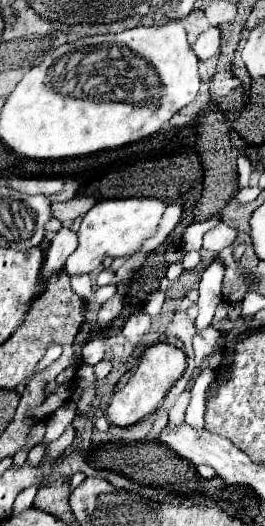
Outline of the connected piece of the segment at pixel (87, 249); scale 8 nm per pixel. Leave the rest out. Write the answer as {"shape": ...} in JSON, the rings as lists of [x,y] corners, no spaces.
{"shape":[[[120,198],[120,200],[102,200],[88,214],[84,216],[80,224],[80,246],[76,252],[68,258],[64,270],[72,274],[84,274],[96,270],[104,258],[118,258],[134,254],[146,238],[150,238],[156,232],[156,226],[166,210],[166,204],[162,200],[154,198]]]}

